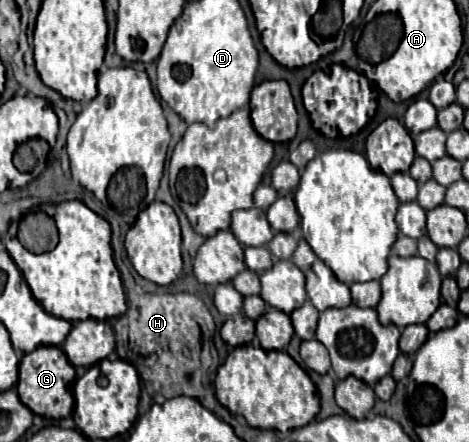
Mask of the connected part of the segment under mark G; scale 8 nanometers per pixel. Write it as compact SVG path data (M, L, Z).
M40 346L22 358L16 390L20 400L34 414L62 420L62 418L68 418L74 410L74 394L72 394L74 380L76 380L76 372L74 372L74 366L68 362L68 356L64 354L64 350L58 346Z

